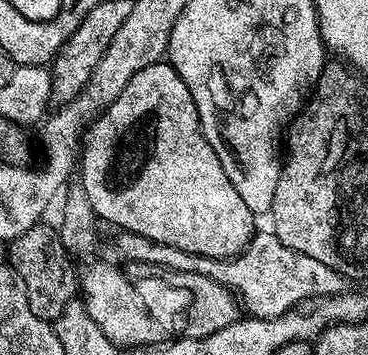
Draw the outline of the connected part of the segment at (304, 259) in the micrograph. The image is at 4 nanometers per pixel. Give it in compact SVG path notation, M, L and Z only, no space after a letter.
M130 230L120 231L116 236L118 237L117 250L125 257L126 263L151 264L162 271L174 274L196 272L199 276L207 276L226 286L243 307L244 313L255 318L283 316L289 310L301 305L302 302L310 302L313 298L330 298L336 294L346 293L347 290L347 279L342 274L327 268L327 264L322 264L320 260L315 260L311 256L303 256L303 252L295 252L295 248L287 248L287 244L283 244L283 240L279 240L272 232L254 233L245 249L233 258L208 258L191 252L183 252L183 248L171 248L171 244L159 244L147 236L139 236Z

